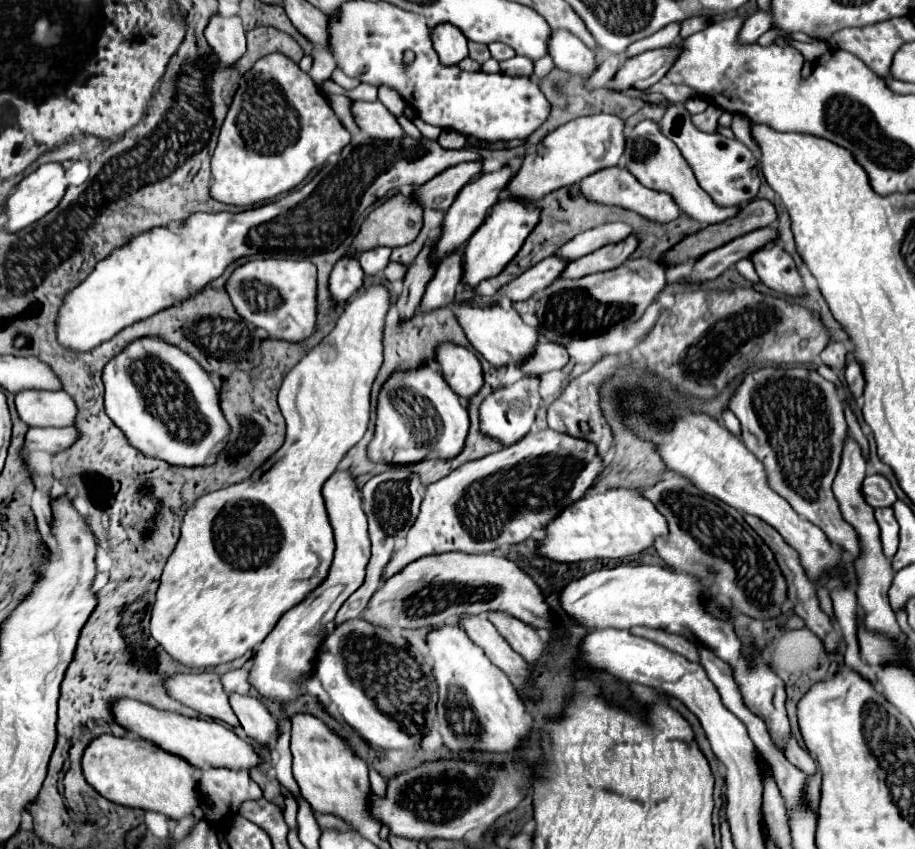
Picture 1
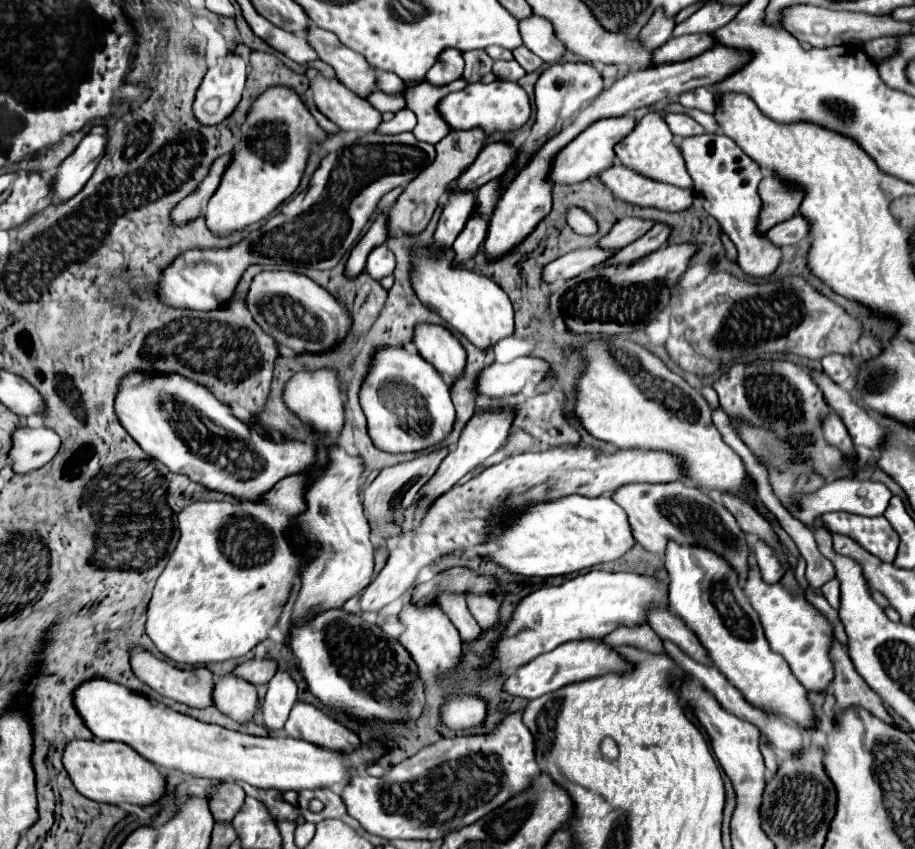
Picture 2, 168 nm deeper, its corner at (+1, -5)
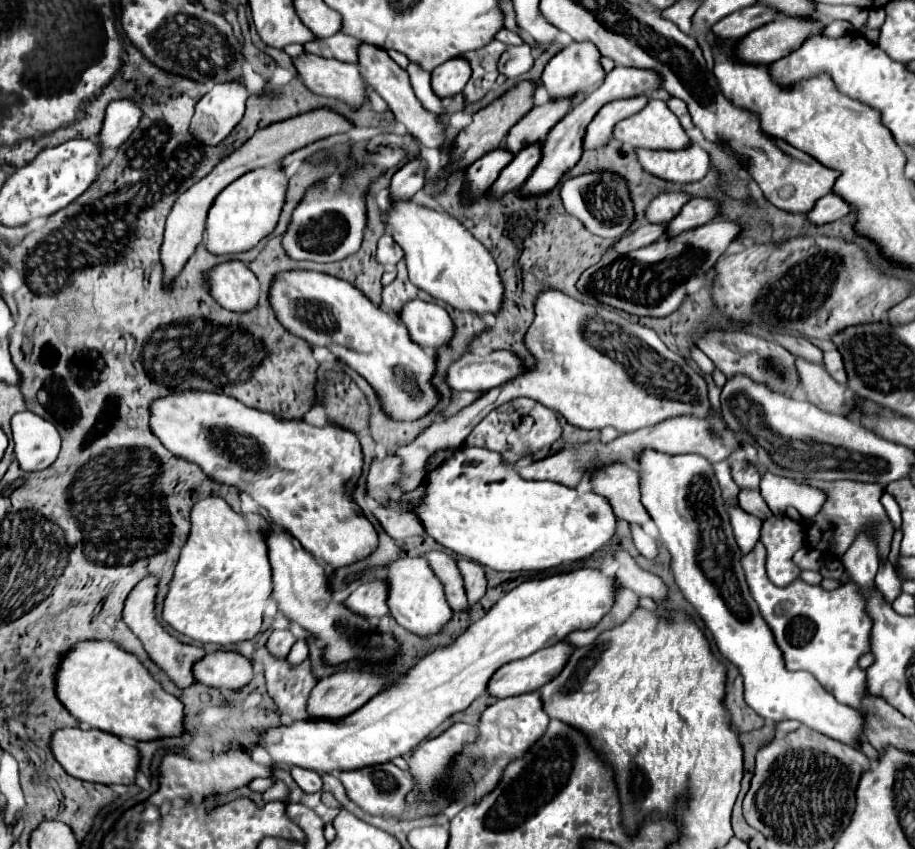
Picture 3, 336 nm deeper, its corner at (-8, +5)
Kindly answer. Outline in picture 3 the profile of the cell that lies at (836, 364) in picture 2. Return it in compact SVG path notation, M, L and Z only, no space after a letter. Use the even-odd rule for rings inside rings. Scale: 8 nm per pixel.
M835 349L825 351L825 369L827 369L827 373L829 373L835 381L847 383L845 365L843 365L843 359L841 359L841 353L839 353L839 351L835 351Z

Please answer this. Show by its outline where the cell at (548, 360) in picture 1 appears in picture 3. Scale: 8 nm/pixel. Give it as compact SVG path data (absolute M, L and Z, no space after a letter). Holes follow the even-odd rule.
M491 351L489 355L463 355L449 367L447 383L455 391L479 391L485 393L509 379L517 379L525 371L525 361L513 351Z

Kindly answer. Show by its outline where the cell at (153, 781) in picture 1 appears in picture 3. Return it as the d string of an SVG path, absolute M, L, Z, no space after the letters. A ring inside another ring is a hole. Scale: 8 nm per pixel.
M59 729L53 733L51 749L55 759L65 767L65 771L77 779L101 785L133 785L137 771L141 767L139 749L133 743L125 743L113 733L99 729Z

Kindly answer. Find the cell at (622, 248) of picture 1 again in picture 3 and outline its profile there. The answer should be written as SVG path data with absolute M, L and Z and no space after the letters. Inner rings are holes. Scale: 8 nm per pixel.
M691 199L689 203L685 203L679 215L669 221L669 231L665 231L665 237L675 237L683 231L711 221L713 217L717 217L717 203L713 203L711 199Z

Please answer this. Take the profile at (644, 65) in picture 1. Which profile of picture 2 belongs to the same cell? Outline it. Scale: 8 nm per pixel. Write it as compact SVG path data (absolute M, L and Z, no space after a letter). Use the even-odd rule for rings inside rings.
M684 35L672 37L666 45L654 51L656 65L672 63L672 61L686 61L690 57L698 57L704 51L716 47L716 39L712 35Z

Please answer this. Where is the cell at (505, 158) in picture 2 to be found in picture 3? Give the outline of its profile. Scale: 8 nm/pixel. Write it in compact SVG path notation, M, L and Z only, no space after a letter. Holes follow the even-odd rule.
M571 99L549 101L543 107L533 107L521 121L517 121L507 133L503 147L511 155L517 155L521 149L545 139L545 135L557 125L563 115L569 111Z

